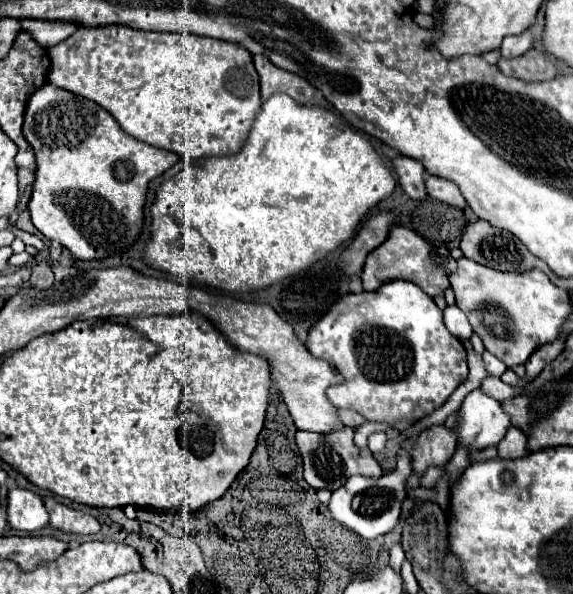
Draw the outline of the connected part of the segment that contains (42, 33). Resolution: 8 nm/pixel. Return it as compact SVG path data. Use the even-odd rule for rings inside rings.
M23 19L21 27L31 33L31 37L45 49L61 43L69 35L73 35L79 27L75 23L59 23L59 21L35 21L35 19Z

